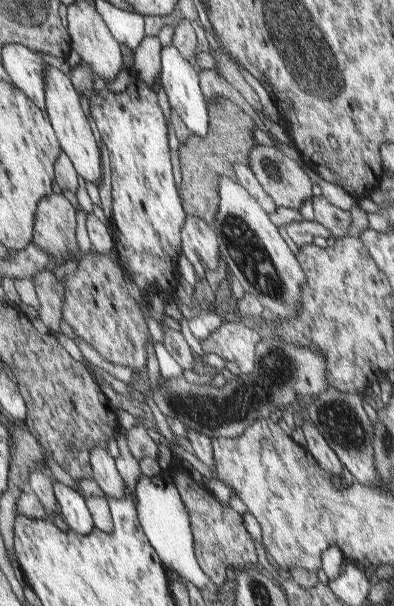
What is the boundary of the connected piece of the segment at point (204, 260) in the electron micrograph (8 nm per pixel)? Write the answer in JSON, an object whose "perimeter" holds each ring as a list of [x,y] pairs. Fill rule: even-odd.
{"perimeter":[[[186,215],[180,227],[180,249],[192,266],[195,278],[210,281],[210,269],[216,269],[216,259],[218,259],[218,243],[211,226],[206,225],[198,217]]]}

